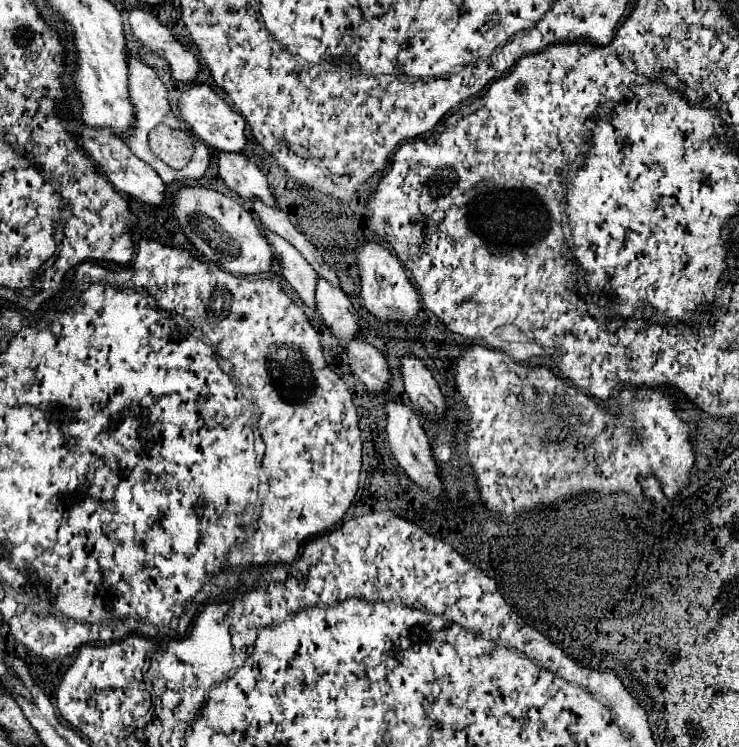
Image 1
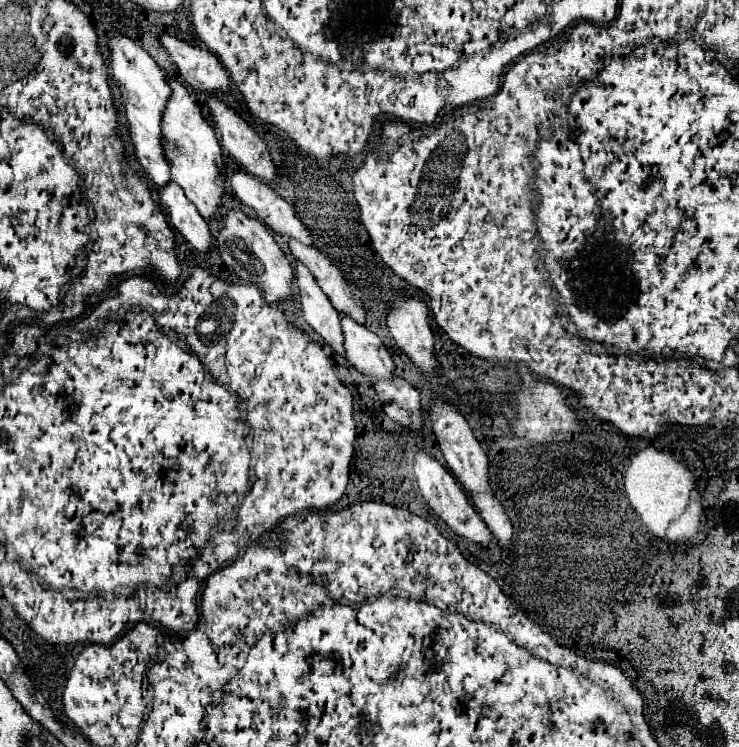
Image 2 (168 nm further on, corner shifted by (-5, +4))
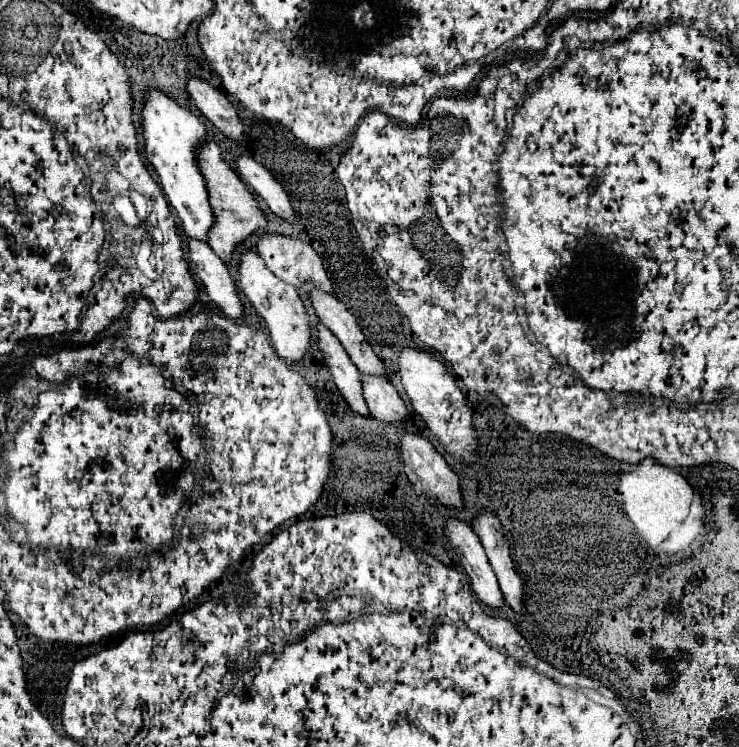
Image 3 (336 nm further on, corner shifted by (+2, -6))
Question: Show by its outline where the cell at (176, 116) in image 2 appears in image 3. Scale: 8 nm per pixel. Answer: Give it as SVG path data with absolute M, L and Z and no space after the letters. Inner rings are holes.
M208 141L202 147L200 167L202 167L202 175L206 177L210 203L214 207L214 217L216 217L216 223L210 231L210 247L226 265L230 265L234 249L240 243L244 243L250 235L262 233L266 229L266 217L264 217L262 209L258 207L250 189L242 183L242 179L236 175L236 171L230 167L230 163L224 161L222 151L214 141Z

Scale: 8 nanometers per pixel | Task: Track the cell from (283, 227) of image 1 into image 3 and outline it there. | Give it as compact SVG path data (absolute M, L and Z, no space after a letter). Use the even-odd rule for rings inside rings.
M314 291L312 305L314 305L320 321L342 343L342 347L346 349L346 353L350 355L354 365L360 369L360 373L374 375L374 377L388 377L384 363L372 351L372 347L368 345L354 315L344 307L344 303L340 299L336 299L334 295L326 295L322 291Z

